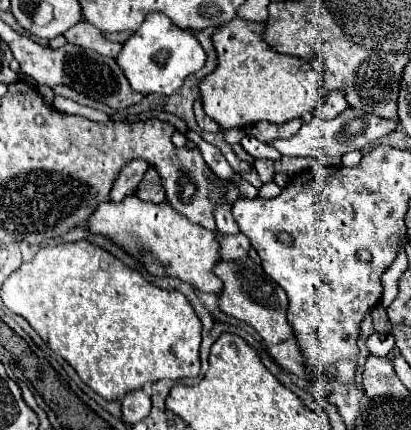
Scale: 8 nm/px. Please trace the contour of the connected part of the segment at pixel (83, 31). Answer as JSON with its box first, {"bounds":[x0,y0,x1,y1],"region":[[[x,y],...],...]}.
{"bounds":[63,20,121,58],"region":[[[85,20],[77,22],[75,26],[71,26],[63,36],[71,44],[77,44],[77,46],[83,46],[83,48],[91,48],[91,50],[95,50],[95,52],[99,52],[103,56],[109,56],[109,58],[115,58],[121,52],[121,44],[105,40],[103,34],[97,28],[89,26],[89,22],[85,22]]]}

